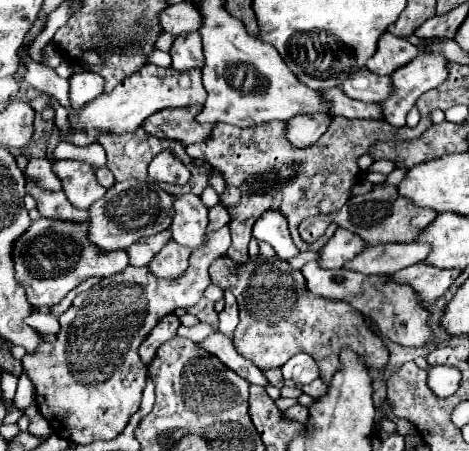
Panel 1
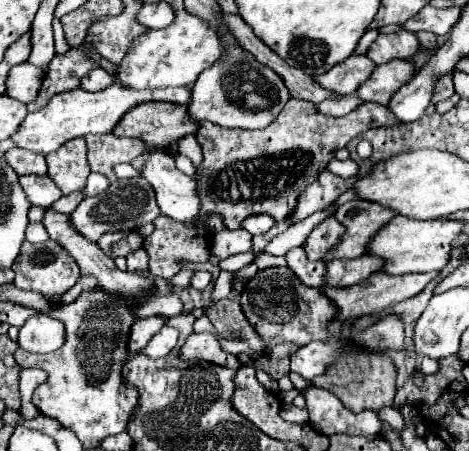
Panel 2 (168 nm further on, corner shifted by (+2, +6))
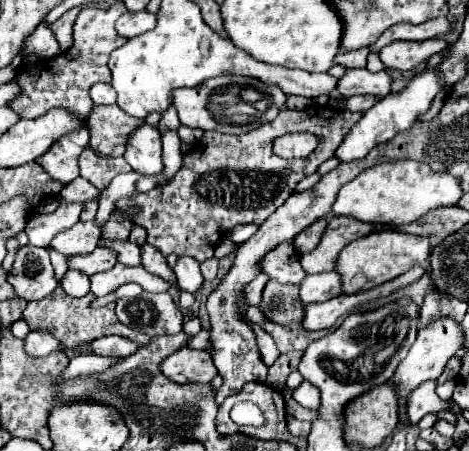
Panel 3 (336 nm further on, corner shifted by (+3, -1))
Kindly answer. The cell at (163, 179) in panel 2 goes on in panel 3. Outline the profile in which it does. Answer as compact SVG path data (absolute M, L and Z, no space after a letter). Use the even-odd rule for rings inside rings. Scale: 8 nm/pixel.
M145 123L131 135L123 159L139 175L161 175L163 173L161 153L163 153L161 133Z

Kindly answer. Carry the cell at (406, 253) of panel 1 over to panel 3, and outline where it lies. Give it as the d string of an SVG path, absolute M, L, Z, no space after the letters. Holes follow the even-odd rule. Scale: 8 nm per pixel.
M329 271L329 273L319 273L319 275L307 275L301 283L299 297L307 305L307 303L329 301L339 293L343 293L341 279L339 279L337 271Z

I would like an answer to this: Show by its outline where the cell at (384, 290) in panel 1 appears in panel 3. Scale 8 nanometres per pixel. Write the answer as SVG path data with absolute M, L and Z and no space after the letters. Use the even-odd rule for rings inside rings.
M281 243L269 251L261 261L261 269L269 273L271 279L289 285L299 285L307 275L299 263L299 253L295 251L293 243Z

